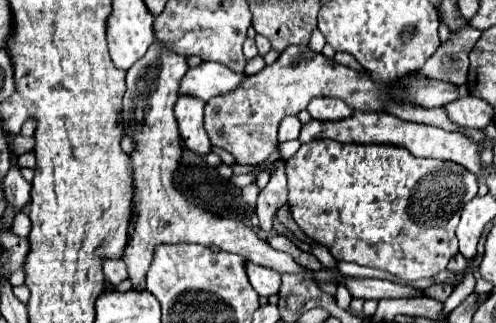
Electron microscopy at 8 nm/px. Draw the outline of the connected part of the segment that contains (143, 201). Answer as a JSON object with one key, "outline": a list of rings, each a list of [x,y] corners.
{"outline":[[[154,43],[146,55],[134,63],[134,67],[126,73],[126,93],[122,101],[122,119],[124,133],[134,139],[134,149],[130,151],[132,163],[132,209],[130,217],[134,221],[134,231],[130,241],[124,247],[122,261],[128,267],[128,277],[134,283],[134,289],[144,289],[144,273],[152,261],[154,247],[158,243],[200,243],[200,245],[216,245],[224,251],[238,253],[246,261],[252,261],[262,267],[270,267],[282,275],[296,273],[304,277],[312,277],[314,271],[302,269],[294,263],[292,255],[272,249],[266,239],[258,237],[256,229],[246,227],[238,219],[218,219],[212,217],[206,209],[196,207],[186,201],[172,185],[172,175],[180,163],[180,135],[178,123],[174,117],[174,103],[178,83],[188,71],[186,57],[168,51],[166,47]]]}

